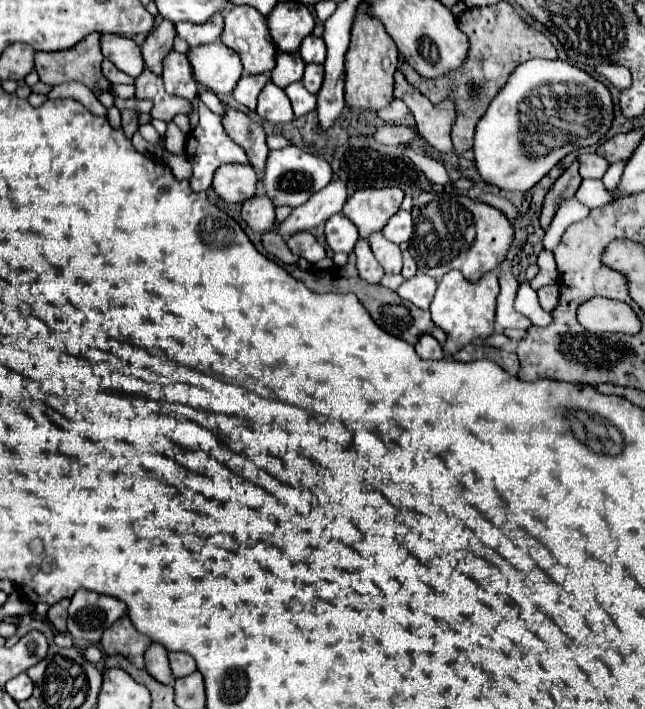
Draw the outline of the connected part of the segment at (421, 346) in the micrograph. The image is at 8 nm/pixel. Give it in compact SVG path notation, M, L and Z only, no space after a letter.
M423 335L415 345L415 351L421 359L443 359L441 345L437 343L437 339L431 339L431 335Z

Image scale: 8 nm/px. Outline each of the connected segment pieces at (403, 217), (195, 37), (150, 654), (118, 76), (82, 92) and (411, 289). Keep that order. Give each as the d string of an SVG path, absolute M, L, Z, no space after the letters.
M397 211L389 221L387 225L383 227L381 231L391 243L403 243L403 241L409 241L409 237L413 235L413 219L411 219L411 213L407 211Z
M213 15L209 23L175 23L177 35L185 39L191 47L213 43L223 31L223 15Z
M151 643L145 651L145 667L147 671L161 683L173 683L173 673L167 661L167 649L161 643Z
M103 61L103 75L105 79L111 83L111 85L117 85L117 83L133 83L133 77L125 75L123 71L119 71L111 61Z
M63 83L63 85L55 85L47 97L49 97L49 99L55 99L55 97L73 97L75 101L83 103L83 105L85 105L91 113L95 113L95 115L105 115L105 113L107 113L107 109L97 101L95 93L93 93L89 87L85 87L83 83Z
M419 273L419 275L407 279L407 281L397 289L397 293L399 293L399 297L415 303L419 309L429 309L429 303L431 303L431 299L433 299L433 295L435 295L435 289L437 289L435 279Z

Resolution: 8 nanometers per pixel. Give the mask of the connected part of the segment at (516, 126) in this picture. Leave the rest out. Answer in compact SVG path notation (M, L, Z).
M559 59L521 63L477 123L473 157L479 177L499 189L529 191L567 153L597 145L613 121L609 89Z

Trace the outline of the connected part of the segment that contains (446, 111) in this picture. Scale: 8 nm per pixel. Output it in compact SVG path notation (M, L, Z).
M395 73L395 97L399 97L413 113L415 123L423 139L443 153L453 153L451 143L451 127L455 123L455 105L451 101L443 101L439 105L433 105L427 101L415 87L411 87L403 73Z

